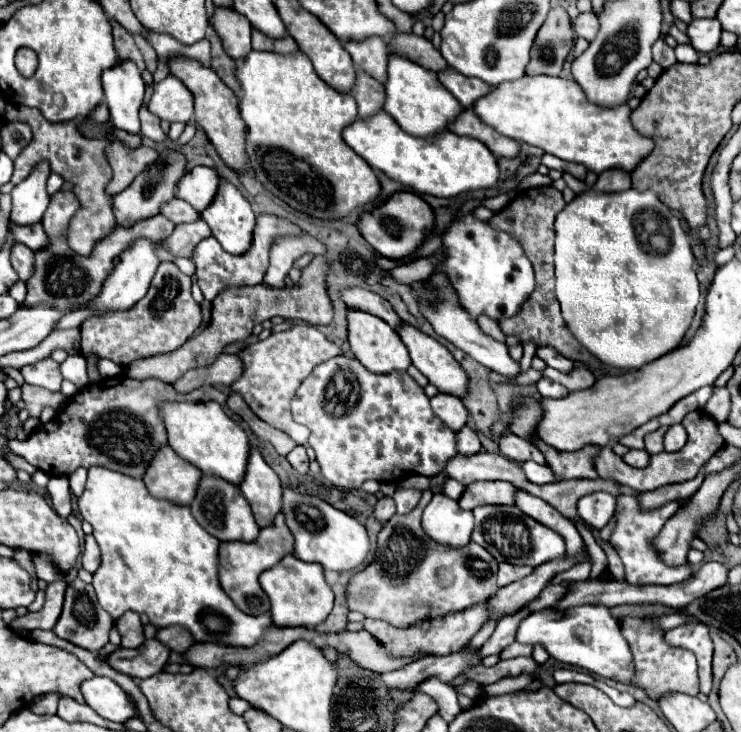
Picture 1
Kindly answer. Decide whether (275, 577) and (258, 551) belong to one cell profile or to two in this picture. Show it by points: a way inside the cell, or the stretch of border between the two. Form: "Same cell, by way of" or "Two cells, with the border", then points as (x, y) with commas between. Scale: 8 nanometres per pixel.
Two cells, with the border (269, 614), (271, 608), (270, 599), (262, 586), (260, 586), (260, 574), (276, 566), (282, 558), (293, 555)

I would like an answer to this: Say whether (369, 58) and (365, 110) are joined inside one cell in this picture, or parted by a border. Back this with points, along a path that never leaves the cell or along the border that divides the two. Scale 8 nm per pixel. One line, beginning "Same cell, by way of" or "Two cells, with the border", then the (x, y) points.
Two cells, with the border (357, 71), (364, 71), (365, 73), (368, 73), (374, 80), (377, 80), (378, 82), (381, 82), (384, 85)

